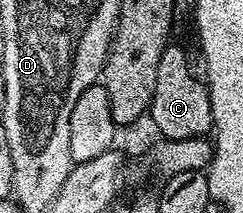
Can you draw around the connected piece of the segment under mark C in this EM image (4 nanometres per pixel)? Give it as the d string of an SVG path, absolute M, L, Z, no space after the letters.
M168 43L165 51L161 51L161 63L157 63L157 87L153 91L149 110L149 118L159 128L158 136L169 141L210 134L215 124L206 84L195 78L187 62L187 53L181 46L179 43Z

